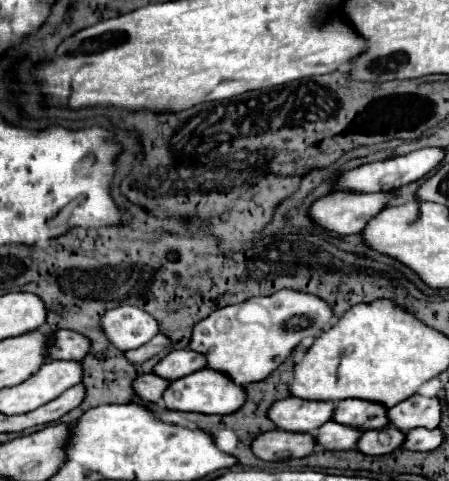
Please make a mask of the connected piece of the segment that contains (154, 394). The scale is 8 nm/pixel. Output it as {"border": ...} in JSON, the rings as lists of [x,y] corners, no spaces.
{"border":[[[154,373],[148,375],[140,375],[136,377],[136,381],[132,383],[132,389],[136,389],[136,395],[146,401],[146,403],[158,403],[162,399],[162,393],[166,391],[170,383]]]}

